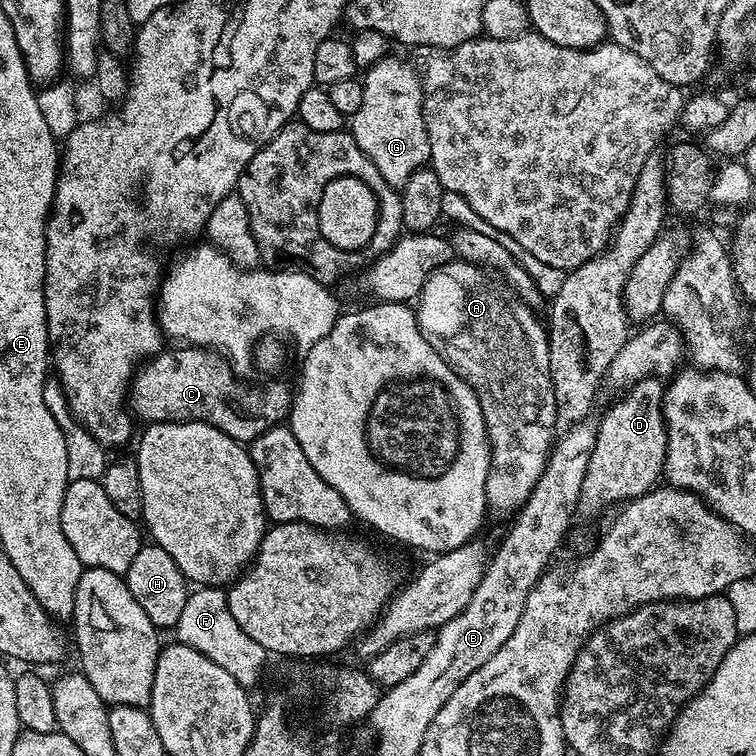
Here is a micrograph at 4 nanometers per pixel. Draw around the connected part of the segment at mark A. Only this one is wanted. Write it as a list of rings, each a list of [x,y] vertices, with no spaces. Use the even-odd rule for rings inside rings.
[[[459,258],[449,260],[428,275],[414,311],[422,338],[426,338],[426,342],[430,342],[430,346],[434,346],[446,363],[471,386],[482,406],[482,418],[488,427],[488,448],[492,451],[492,465],[486,478],[489,509],[493,513],[513,513],[532,492],[548,462],[554,443],[552,430],[557,427],[545,325],[536,321],[532,313],[535,311],[524,304],[503,279],[481,265]]]

